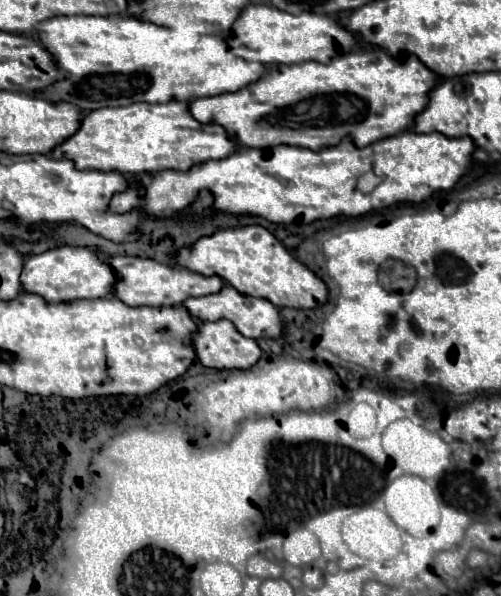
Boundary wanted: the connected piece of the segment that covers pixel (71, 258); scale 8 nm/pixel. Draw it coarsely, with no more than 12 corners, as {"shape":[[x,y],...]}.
{"shape":[[96,247],[30,255],[22,287],[46,301],[114,295]]}

